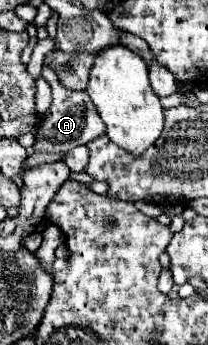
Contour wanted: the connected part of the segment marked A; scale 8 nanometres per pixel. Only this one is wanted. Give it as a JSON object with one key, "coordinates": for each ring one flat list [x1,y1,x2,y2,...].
{"coordinates":[[50,65,42,67,42,75,52,87,52,105,50,105,50,109,46,113,44,125,40,127,40,131,36,135,36,143,34,143,36,153,70,151,70,149,74,149,78,145,84,145,84,143,92,141,94,137,100,137,100,135,106,133,106,125,102,125,102,119,98,117,98,111,94,109,94,103,90,101,86,91,66,89,58,81,58,77,54,75,54,69,50,69]]}

